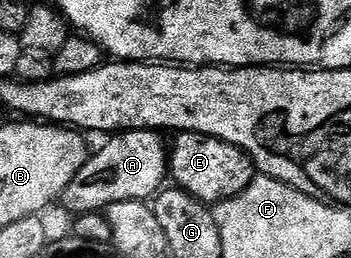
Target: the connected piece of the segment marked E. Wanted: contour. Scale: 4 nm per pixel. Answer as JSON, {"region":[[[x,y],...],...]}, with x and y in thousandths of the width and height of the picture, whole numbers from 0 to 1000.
{"region":[[[521,512],[496,543],[504,547],[487,558],[487,585],[479,593],[479,678],[501,725],[538,744],[573,787],[615,798],[635,775],[664,771],[704,736],[724,698],[721,616],[689,574],[564,512]]]}

